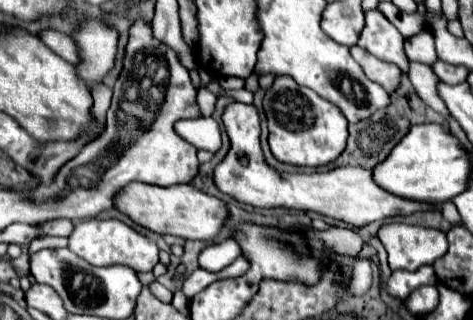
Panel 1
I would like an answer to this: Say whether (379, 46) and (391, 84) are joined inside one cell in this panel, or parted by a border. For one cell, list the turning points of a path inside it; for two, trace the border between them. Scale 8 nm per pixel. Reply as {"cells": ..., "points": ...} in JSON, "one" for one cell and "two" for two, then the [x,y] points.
{"cells":"two","points":[[356,46],[361,47],[361,49],[368,51],[371,55],[383,61],[394,63],[401,69],[402,74]]}

